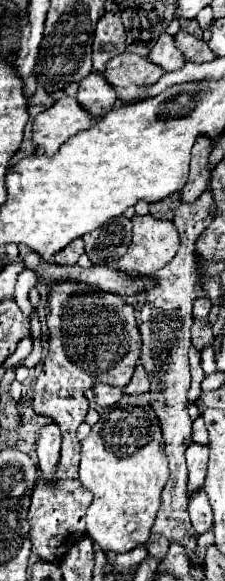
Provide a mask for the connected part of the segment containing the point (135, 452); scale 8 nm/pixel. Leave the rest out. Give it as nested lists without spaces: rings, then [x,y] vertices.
[[[148,403],[96,409],[100,413],[100,421],[92,427],[92,433],[82,441],[80,483],[94,495],[94,501],[86,513],[88,535],[112,559],[148,541],[150,529],[160,509],[160,495],[168,481],[168,457],[164,453],[160,423]]]

